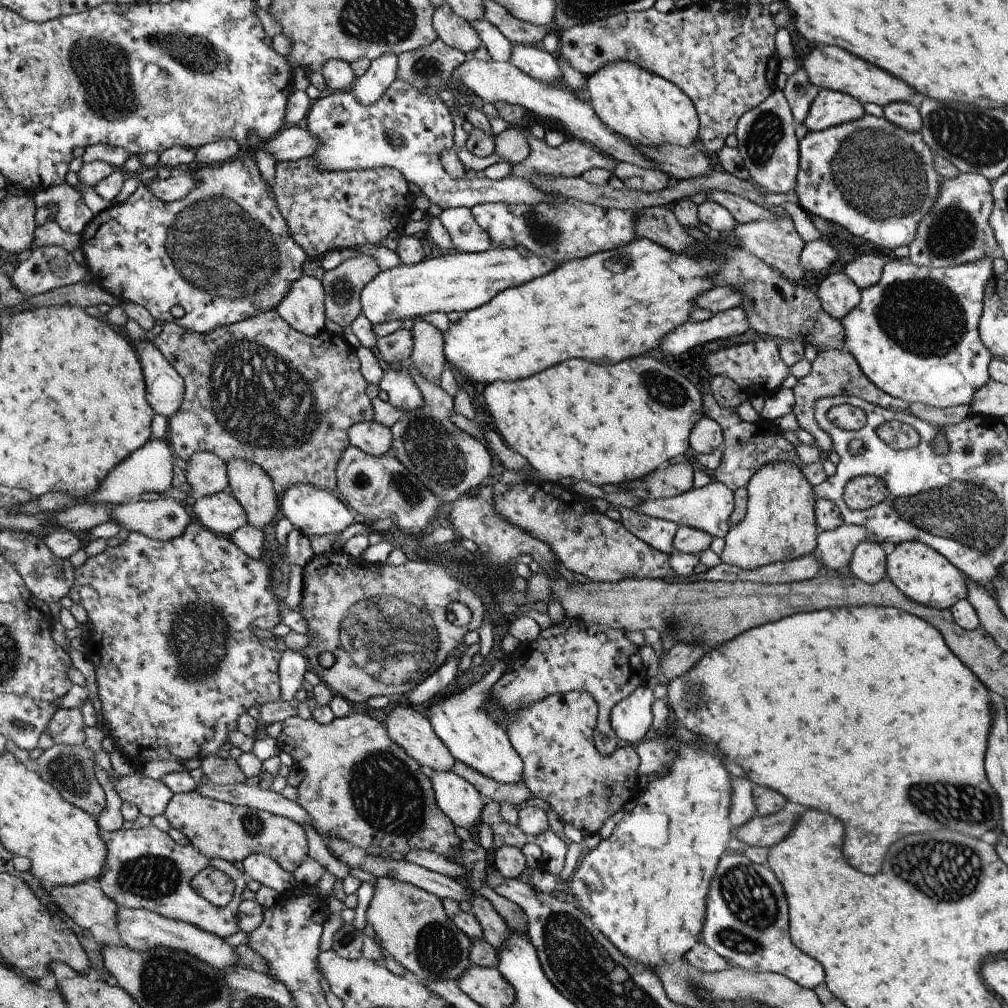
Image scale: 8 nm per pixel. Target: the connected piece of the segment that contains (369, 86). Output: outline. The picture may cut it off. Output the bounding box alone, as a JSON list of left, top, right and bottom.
[351,53,399,105]

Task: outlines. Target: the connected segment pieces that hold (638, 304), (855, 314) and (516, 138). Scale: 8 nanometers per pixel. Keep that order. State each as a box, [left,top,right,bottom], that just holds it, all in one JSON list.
[[443,229,739,388],[841,254,995,408],[495,125,531,165]]

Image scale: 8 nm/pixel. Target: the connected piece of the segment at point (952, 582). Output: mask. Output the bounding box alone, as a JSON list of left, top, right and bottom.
[886,541,968,609]

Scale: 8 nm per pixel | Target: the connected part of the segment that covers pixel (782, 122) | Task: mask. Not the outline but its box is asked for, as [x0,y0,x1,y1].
[735,90,799,194]

